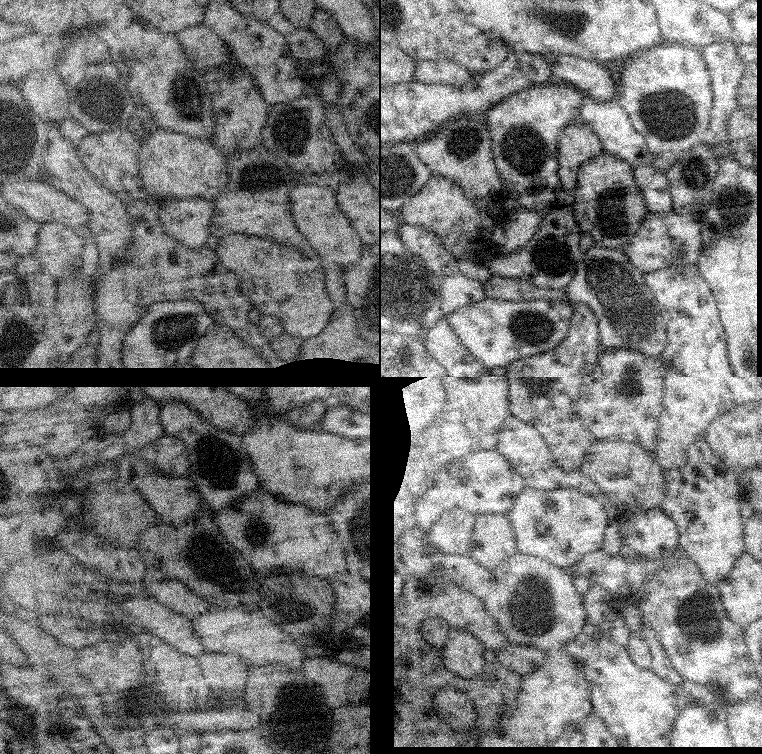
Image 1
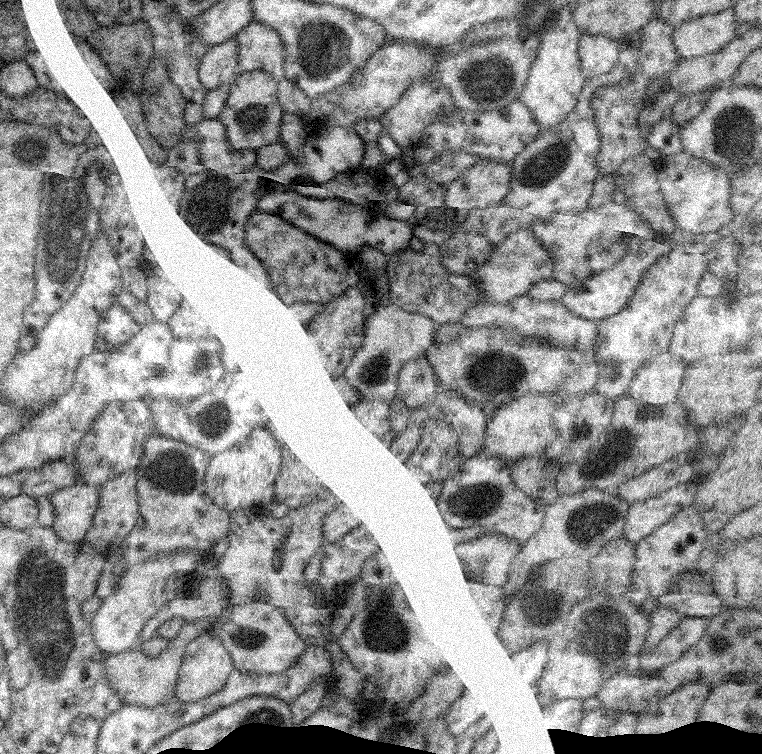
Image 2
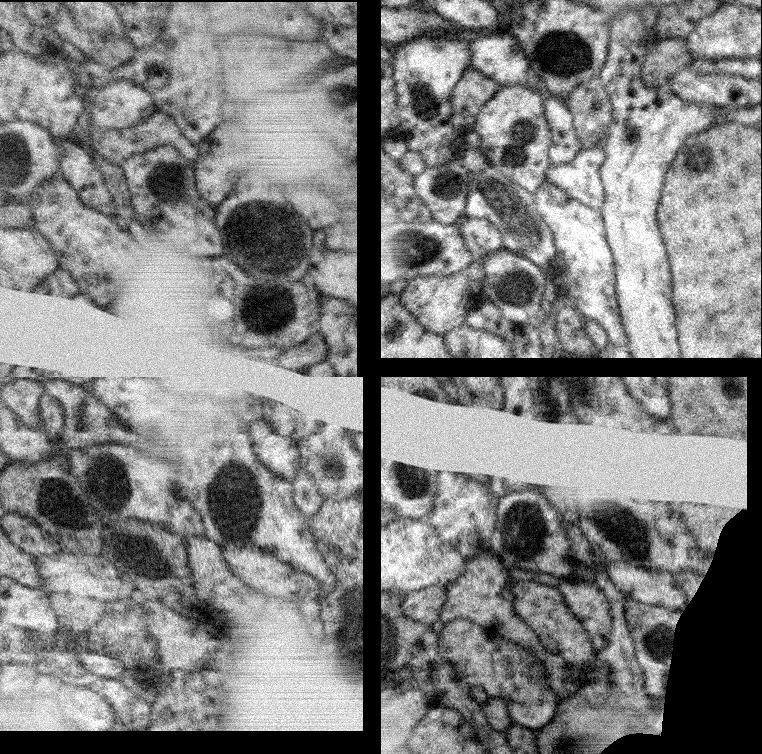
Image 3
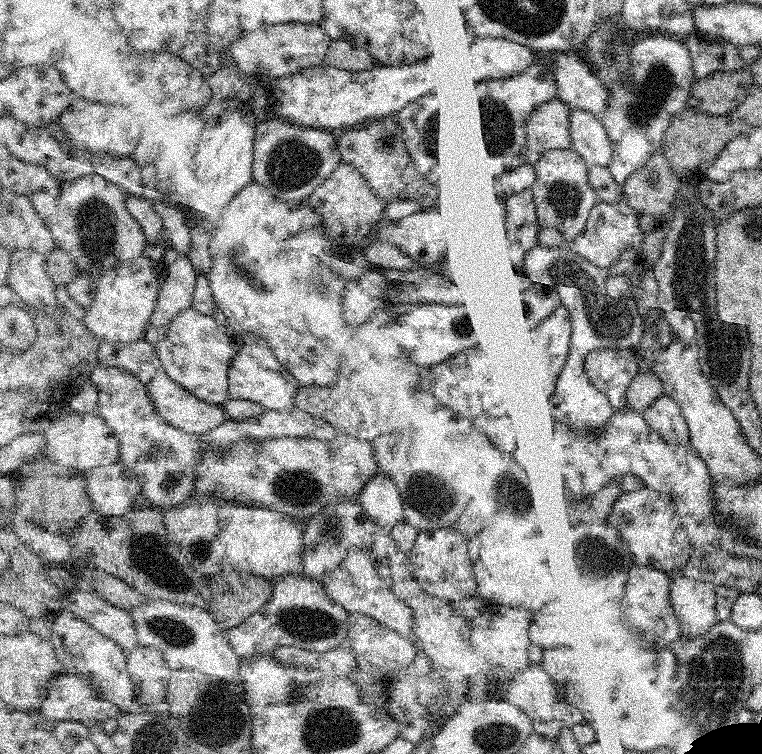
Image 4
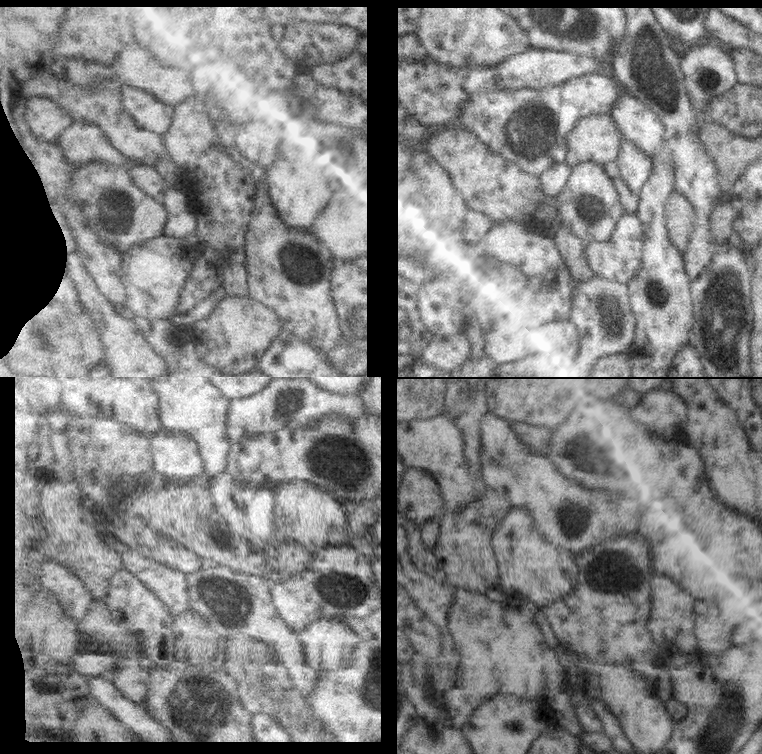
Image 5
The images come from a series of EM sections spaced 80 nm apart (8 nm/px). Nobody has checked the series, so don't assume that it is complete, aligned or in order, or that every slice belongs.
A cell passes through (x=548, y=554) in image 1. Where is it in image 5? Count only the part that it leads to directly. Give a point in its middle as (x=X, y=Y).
(x=146, y=111)

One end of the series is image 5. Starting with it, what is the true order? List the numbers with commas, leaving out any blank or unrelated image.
5, 2, 4, 1, 3

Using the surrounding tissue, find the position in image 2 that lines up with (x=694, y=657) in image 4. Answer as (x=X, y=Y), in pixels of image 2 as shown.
(x=62, y=565)

